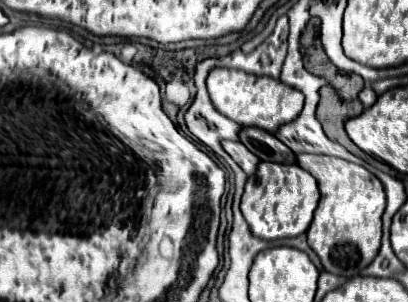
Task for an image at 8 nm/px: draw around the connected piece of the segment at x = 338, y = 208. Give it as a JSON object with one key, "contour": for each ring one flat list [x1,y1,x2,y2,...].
{"contour":[[298,155,298,165,316,177,320,187,320,203,308,227,308,245,320,257,328,273,356,277,376,257,382,237,382,213,386,207,384,187,368,169,326,155]]}

